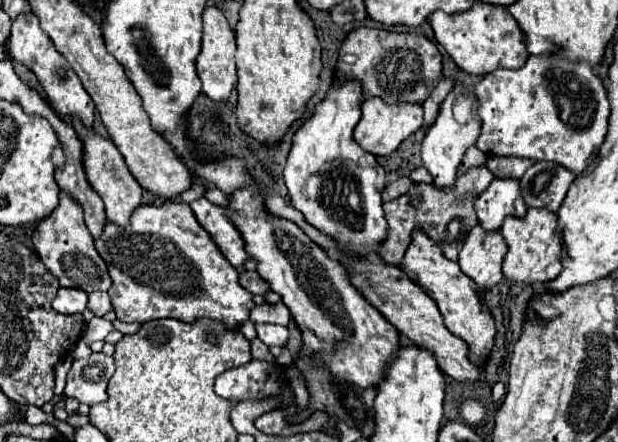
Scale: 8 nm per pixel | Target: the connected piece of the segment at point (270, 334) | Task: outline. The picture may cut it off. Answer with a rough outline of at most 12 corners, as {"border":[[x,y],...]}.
{"border":[[255,325],[257,337],[269,347],[283,347],[289,329],[283,325]]}

